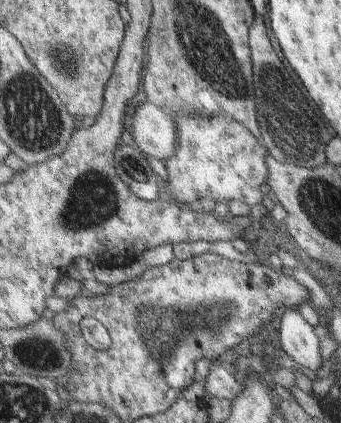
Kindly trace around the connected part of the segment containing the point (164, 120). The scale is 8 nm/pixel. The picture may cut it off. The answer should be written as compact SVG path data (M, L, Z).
M143 101L132 116L129 126L129 141L154 159L170 157L174 153L176 136L171 114L151 101Z

